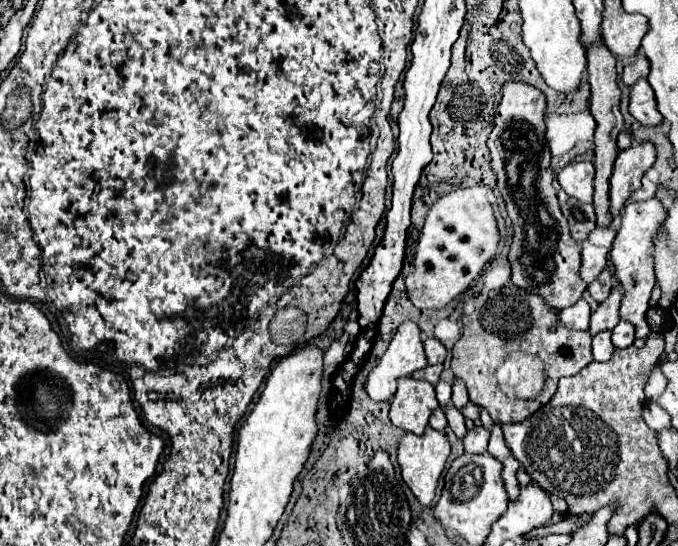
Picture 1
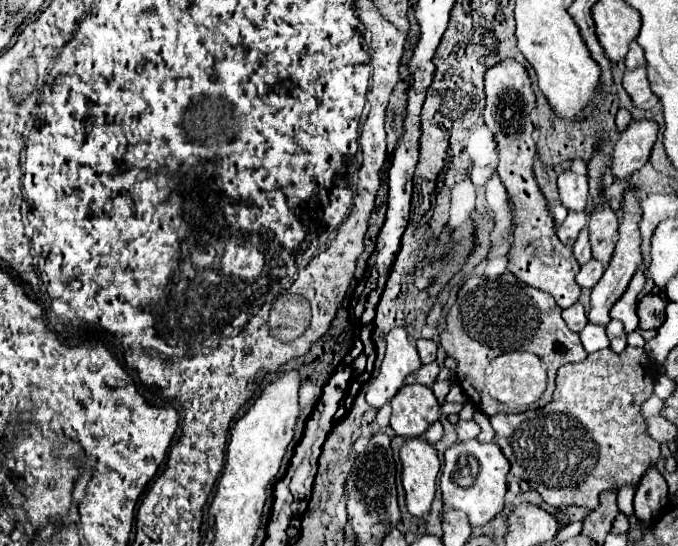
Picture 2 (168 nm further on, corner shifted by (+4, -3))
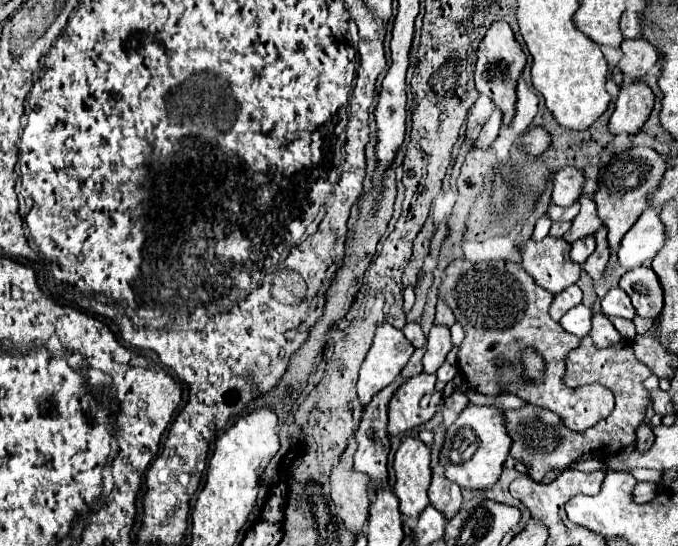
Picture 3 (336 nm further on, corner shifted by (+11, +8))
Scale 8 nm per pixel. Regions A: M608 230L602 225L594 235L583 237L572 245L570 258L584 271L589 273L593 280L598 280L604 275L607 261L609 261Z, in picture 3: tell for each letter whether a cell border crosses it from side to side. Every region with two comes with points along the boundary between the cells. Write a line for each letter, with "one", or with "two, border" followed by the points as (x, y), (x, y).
A: two, border (594, 235), (594, 249), (584, 261), (583, 266)

